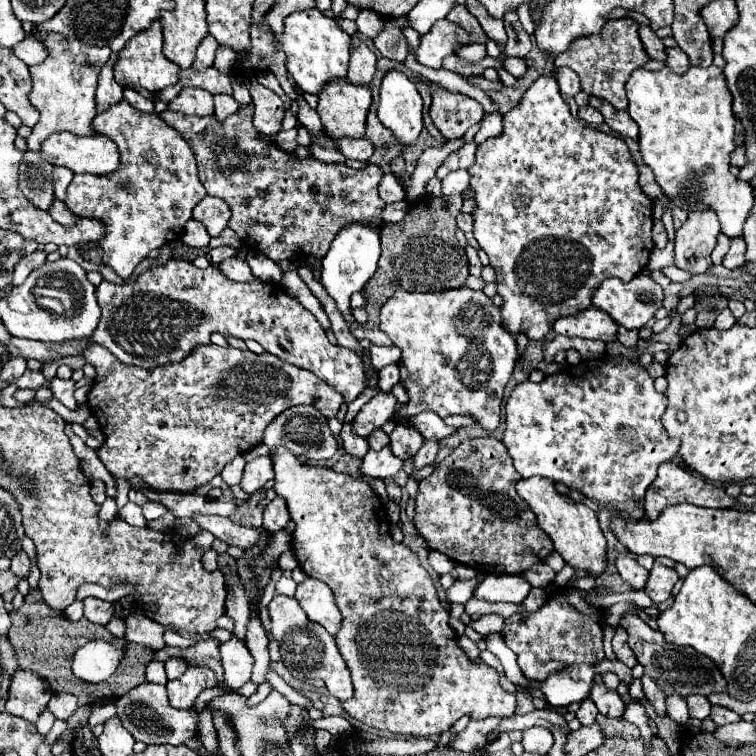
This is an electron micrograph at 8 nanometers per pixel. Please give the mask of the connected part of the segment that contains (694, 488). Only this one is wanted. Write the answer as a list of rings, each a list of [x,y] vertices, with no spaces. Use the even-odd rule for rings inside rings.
[[[665,461],[663,465],[659,465],[657,479],[649,485],[649,489],[645,493],[645,519],[655,519],[667,505],[681,505],[681,503],[691,503],[691,505],[709,507],[709,509],[729,509],[729,507],[737,505],[737,501],[731,499],[723,487],[709,483],[707,479],[695,475],[693,471],[689,471],[683,465]]]

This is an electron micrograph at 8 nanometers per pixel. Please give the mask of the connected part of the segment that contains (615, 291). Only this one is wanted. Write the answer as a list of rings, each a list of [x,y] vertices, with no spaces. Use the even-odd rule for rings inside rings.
[[[641,273],[637,277],[633,277],[629,283],[623,283],[619,279],[605,279],[599,287],[599,291],[595,291],[593,295],[593,305],[605,313],[609,313],[617,325],[625,327],[625,329],[641,329],[653,315],[655,311],[661,307],[663,301],[663,289],[661,285],[657,285],[649,275]]]

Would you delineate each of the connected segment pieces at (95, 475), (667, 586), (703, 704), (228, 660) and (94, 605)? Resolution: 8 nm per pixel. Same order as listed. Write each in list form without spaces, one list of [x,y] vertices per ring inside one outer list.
[[[67,423],[65,431],[67,431],[67,437],[69,437],[71,445],[73,445],[75,455],[81,459],[81,469],[83,469],[83,473],[85,473],[91,481],[93,481],[93,479],[101,479],[101,481],[105,483],[105,493],[107,493],[107,497],[115,497],[115,479],[113,479],[113,475],[105,469],[105,465],[101,463],[101,459],[97,457],[97,453],[95,453],[93,449],[89,449],[89,447],[73,433],[71,423]]]
[[[655,561],[653,569],[649,573],[649,581],[645,585],[645,593],[653,599],[655,605],[659,605],[659,603],[663,603],[663,601],[667,601],[671,597],[677,579],[679,577],[677,577],[675,569],[669,569],[669,567]]]
[[[691,695],[691,697],[687,697],[687,705],[689,705],[691,717],[701,719],[701,721],[703,721],[705,717],[709,717],[711,705],[709,705],[707,697],[703,697],[703,695]]]
[[[233,635],[227,643],[219,645],[219,651],[225,667],[225,685],[229,689],[239,689],[243,683],[249,681],[253,669],[253,659],[247,651],[247,645]]]
[[[95,597],[85,599],[85,617],[95,625],[107,625],[113,617],[113,605]]]

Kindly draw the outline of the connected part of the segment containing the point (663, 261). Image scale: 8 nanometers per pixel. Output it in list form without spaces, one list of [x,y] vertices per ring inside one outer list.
[[[669,241],[661,250],[654,248],[649,256],[649,272],[660,270],[663,267],[674,265],[674,242]]]

